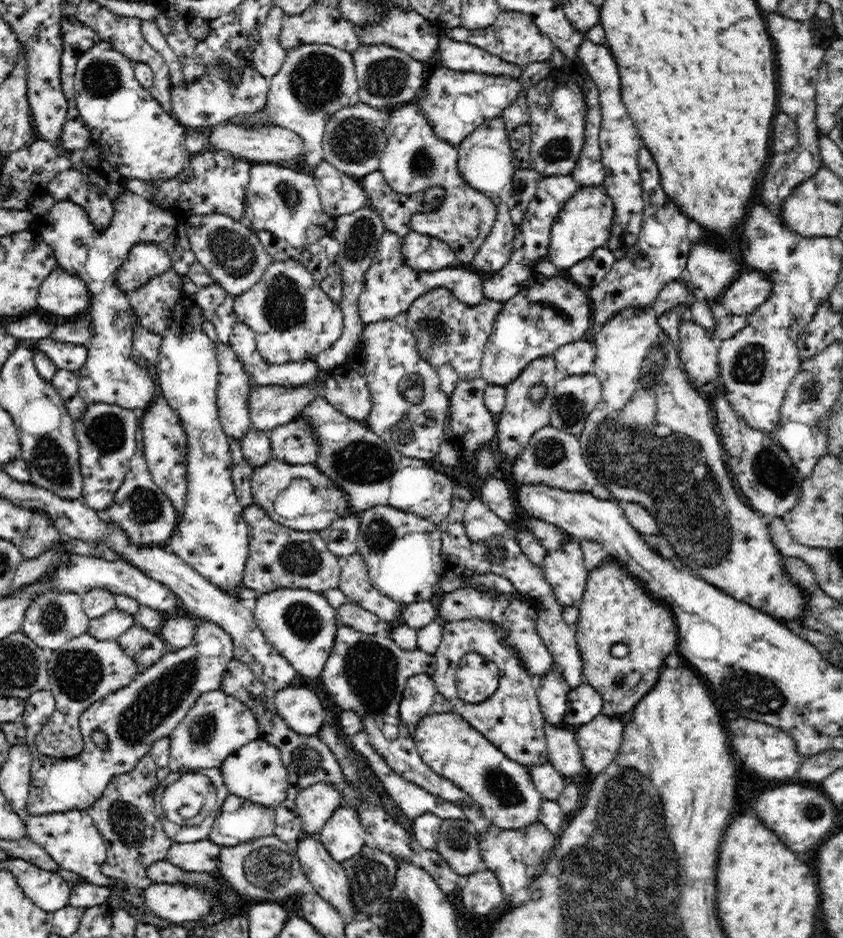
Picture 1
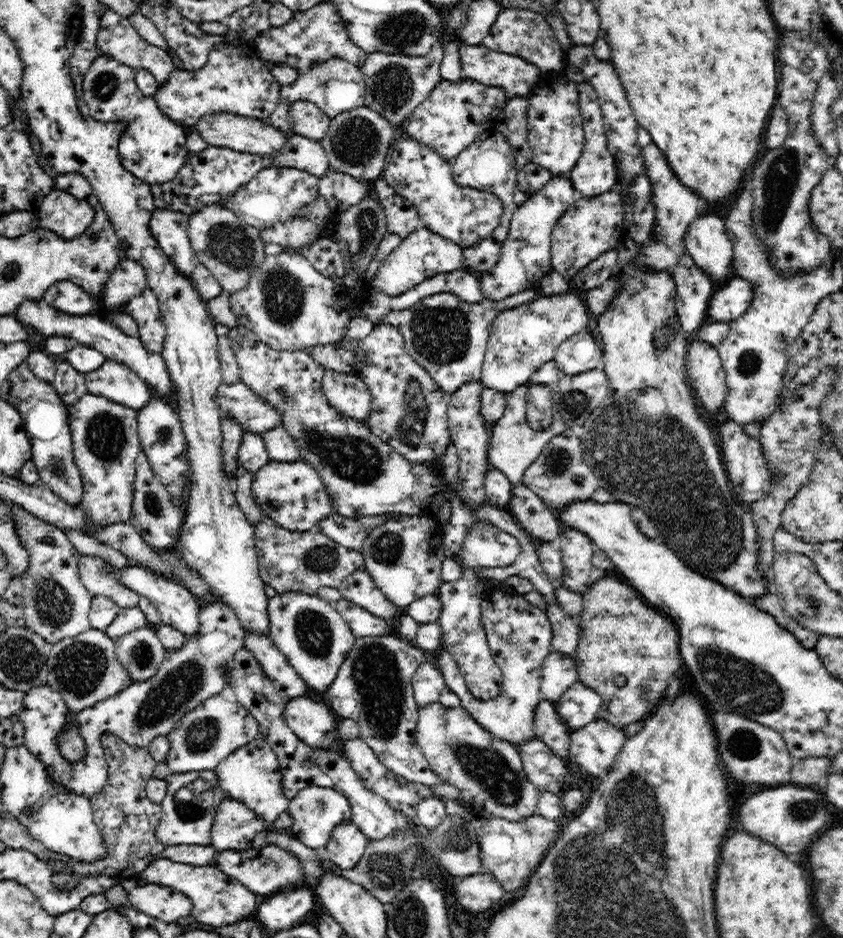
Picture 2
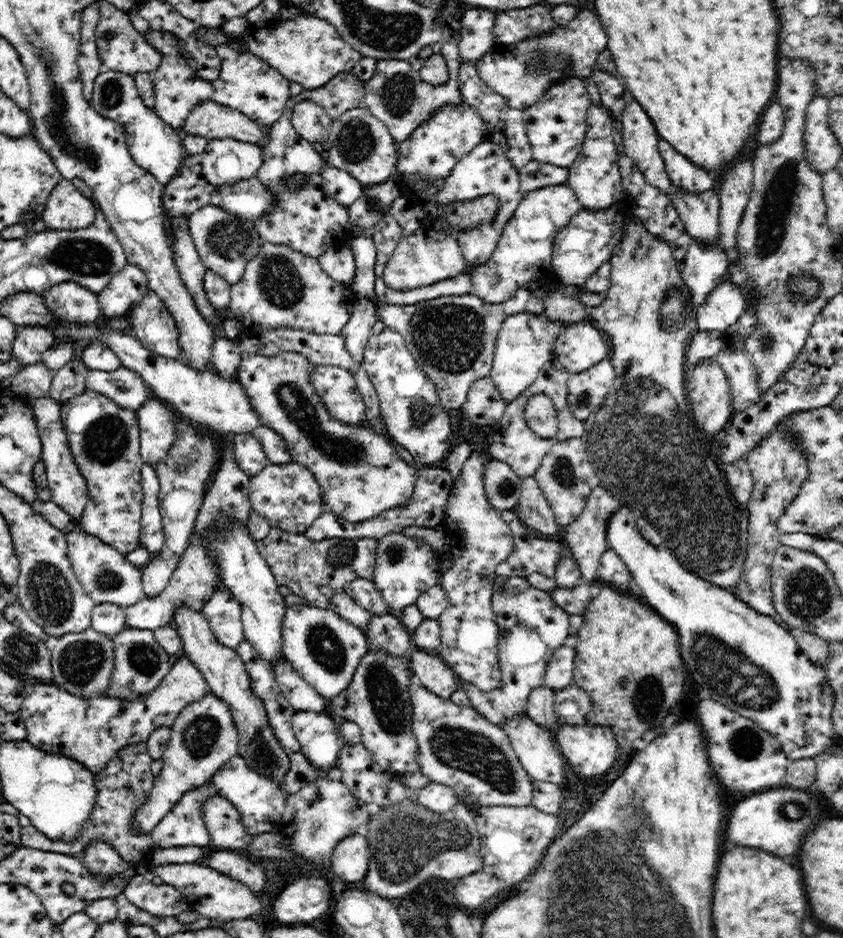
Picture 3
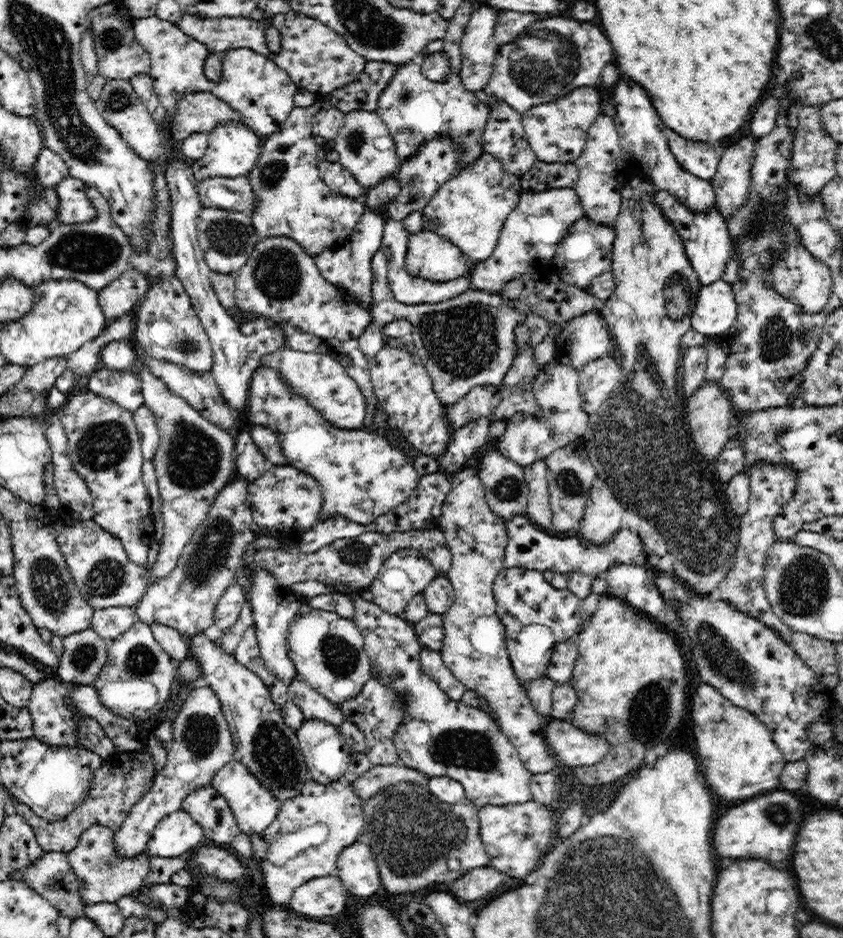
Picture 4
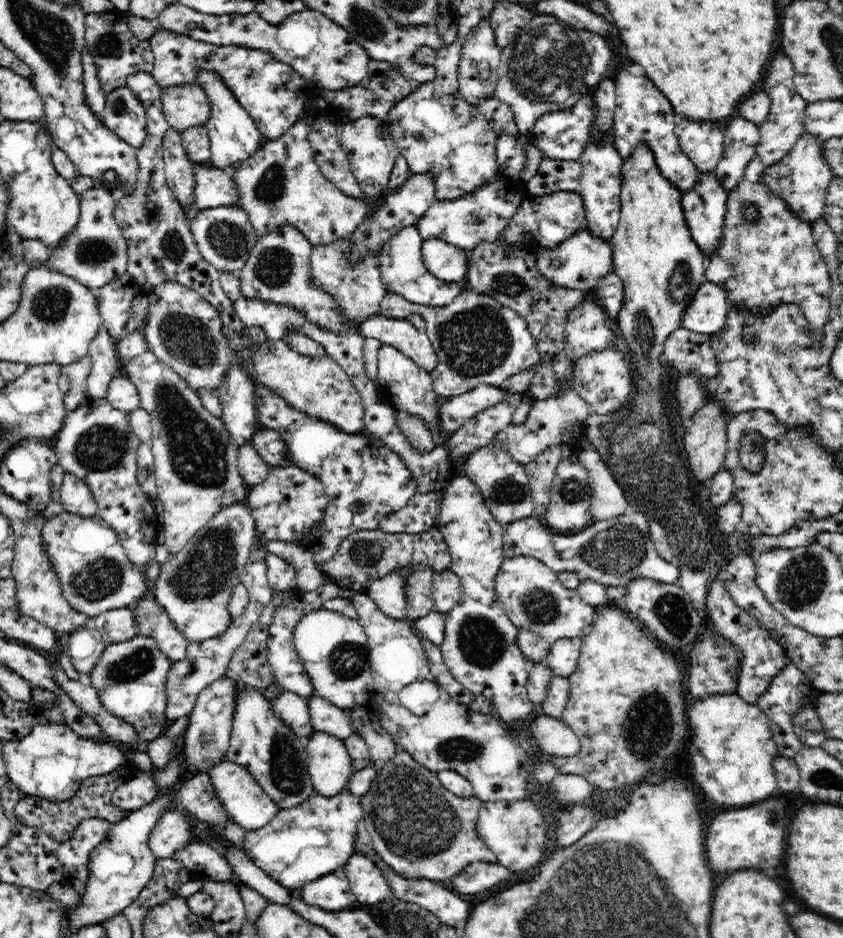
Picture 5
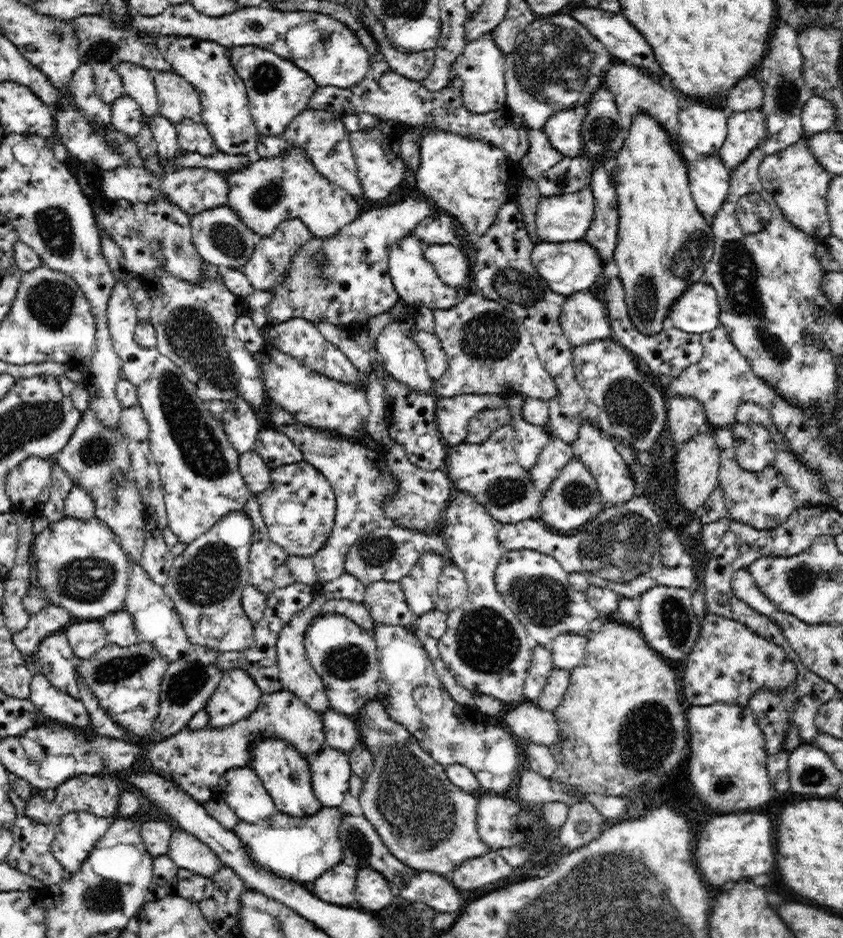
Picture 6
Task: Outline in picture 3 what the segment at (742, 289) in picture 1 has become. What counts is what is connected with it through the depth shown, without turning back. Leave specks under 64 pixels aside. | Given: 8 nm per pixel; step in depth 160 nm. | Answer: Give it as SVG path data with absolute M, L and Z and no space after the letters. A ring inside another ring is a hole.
M726 279L708 294L696 312L696 325L700 331L719 330L724 332L732 326L744 311L744 293Z

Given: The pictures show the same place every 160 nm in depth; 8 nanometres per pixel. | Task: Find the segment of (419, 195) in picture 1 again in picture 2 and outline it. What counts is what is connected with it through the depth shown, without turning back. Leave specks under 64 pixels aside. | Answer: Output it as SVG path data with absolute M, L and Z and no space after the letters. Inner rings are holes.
M383 177L372 181L372 190L385 210L388 232L398 234L404 239L421 228L418 207L400 196Z

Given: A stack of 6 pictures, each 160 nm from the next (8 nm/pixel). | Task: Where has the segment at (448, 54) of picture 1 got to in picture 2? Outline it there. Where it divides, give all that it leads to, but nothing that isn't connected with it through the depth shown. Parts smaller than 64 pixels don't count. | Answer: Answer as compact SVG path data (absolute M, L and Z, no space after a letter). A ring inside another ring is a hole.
M459 38L456 40L461 53L462 74L465 78L470 78L482 85L500 87L511 98L522 98L529 96L534 85L538 80L538 74L541 70L531 62L504 52L498 52L494 49L480 44L472 46L464 43Z

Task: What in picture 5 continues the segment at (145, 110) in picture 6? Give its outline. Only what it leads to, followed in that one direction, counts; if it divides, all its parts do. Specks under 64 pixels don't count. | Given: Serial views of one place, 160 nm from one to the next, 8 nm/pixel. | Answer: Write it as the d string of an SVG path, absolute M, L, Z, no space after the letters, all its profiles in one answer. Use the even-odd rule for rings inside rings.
M142 71L131 74L125 85L142 102L147 119L146 142L136 152L139 170L135 189L130 197L119 196L118 208L114 209L114 218L127 241L127 272L147 292L158 284L168 282L180 283L195 290L218 311L224 327L246 337L248 327L236 314L233 301L223 292L218 277L219 270L202 258L194 243L190 222L167 184L162 143L170 127L163 112L161 89L151 73Z

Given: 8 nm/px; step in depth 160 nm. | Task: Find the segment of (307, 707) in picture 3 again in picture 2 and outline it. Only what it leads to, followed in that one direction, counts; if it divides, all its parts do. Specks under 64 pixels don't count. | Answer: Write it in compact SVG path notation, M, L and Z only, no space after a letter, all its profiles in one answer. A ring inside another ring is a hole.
M246 629L243 648L248 649L256 657L280 698L287 700L306 696L309 686L300 678L289 660L270 641L270 638Z

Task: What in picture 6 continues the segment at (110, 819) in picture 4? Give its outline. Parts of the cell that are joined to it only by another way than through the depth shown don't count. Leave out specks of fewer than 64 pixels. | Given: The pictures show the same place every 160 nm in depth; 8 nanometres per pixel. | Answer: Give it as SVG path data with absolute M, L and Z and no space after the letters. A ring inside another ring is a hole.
M79 774L63 782L56 790L54 799L49 802L40 796L30 798L26 805L25 815L42 824L54 824L56 828L60 824L60 818L69 812L89 812L96 816L116 817L119 808L120 781L117 775Z

